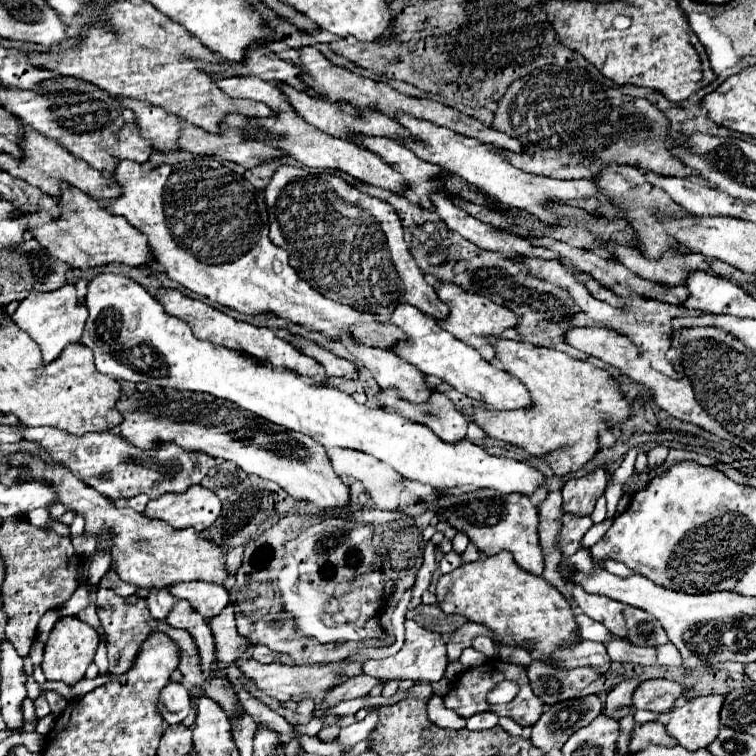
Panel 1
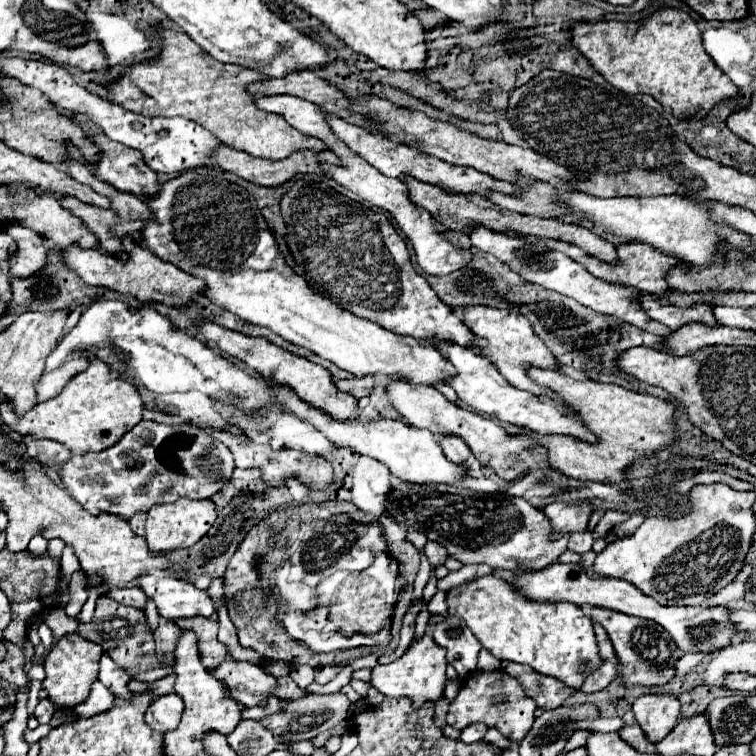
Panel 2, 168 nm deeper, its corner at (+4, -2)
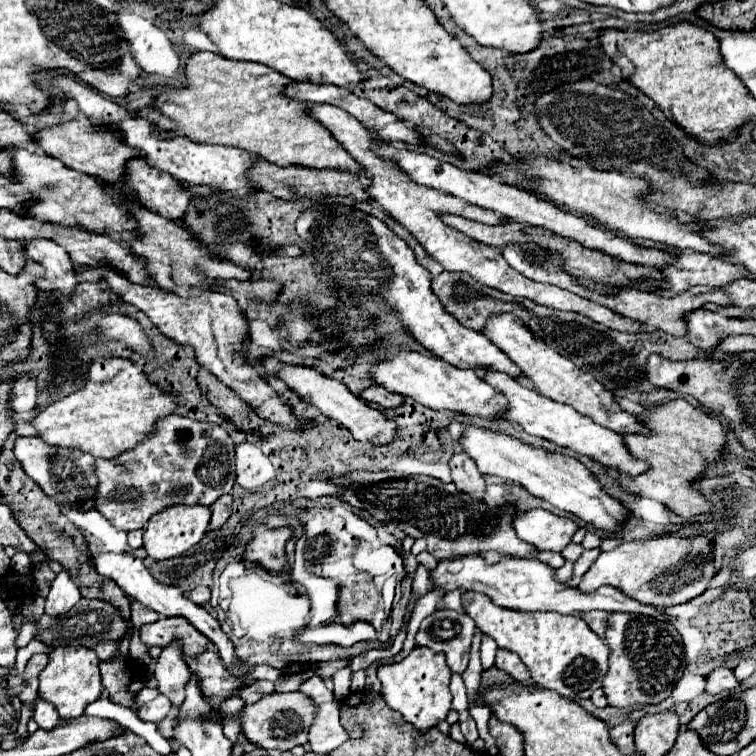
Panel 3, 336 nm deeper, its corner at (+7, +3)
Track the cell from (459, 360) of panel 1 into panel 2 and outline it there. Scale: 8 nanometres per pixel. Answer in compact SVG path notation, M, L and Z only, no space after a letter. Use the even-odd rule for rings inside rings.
M439 341L439 343L435 343L435 347L437 347L437 351L441 351L445 355L447 361L451 361L455 365L457 377L453 377L449 381L449 385L457 391L457 395L463 403L473 407L473 411L485 413L489 417L499 419L501 423L529 429L539 435L569 435L569 437L575 437L575 439L587 441L587 443L599 441L579 419L571 417L561 405L555 405L555 401L547 401L543 397L535 397L533 393L519 391L517 387L513 387L487 357L477 355L471 349L463 349L461 345L455 345L455 343Z

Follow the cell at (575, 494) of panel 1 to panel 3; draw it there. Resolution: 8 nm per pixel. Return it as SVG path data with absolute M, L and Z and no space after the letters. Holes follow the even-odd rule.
M536 508L516 516L514 530L520 540L534 544L538 550L562 552L578 530L578 524L572 518L562 518L548 510Z

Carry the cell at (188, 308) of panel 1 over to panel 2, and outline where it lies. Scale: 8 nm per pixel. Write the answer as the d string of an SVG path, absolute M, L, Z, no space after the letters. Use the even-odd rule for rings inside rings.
M197 321L197 327L199 327L201 335L209 343L217 345L217 349L221 349L221 351L245 361L249 367L253 367L263 377L267 377L267 381L275 381L279 385L291 385L291 389L295 389L299 399L303 399L305 403L313 405L315 409L321 409L323 413L331 415L337 421L347 421L347 419L351 419L355 415L357 399L347 395L347 393L343 393L343 391L339 391L337 385L333 383L331 373L327 369L323 369L321 365L315 365L315 363L307 361L305 357L293 355L293 353L269 343L263 337L247 337L243 333L223 329L223 327L219 327L217 323L211 323L211 321Z

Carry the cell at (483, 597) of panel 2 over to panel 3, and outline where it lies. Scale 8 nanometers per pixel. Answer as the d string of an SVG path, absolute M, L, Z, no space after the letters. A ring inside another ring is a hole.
M462 592L462 606L472 620L476 620L476 626L482 630L482 634L490 636L496 640L498 648L516 652L522 662L528 666L534 682L542 688L552 688L564 698L580 700L580 698L590 698L590 694L602 686L602 676L608 670L608 646L604 644L602 638L598 638L588 624L580 618L580 614L558 614L558 612L516 612L508 608L500 608L488 600L488 596L480 592Z

